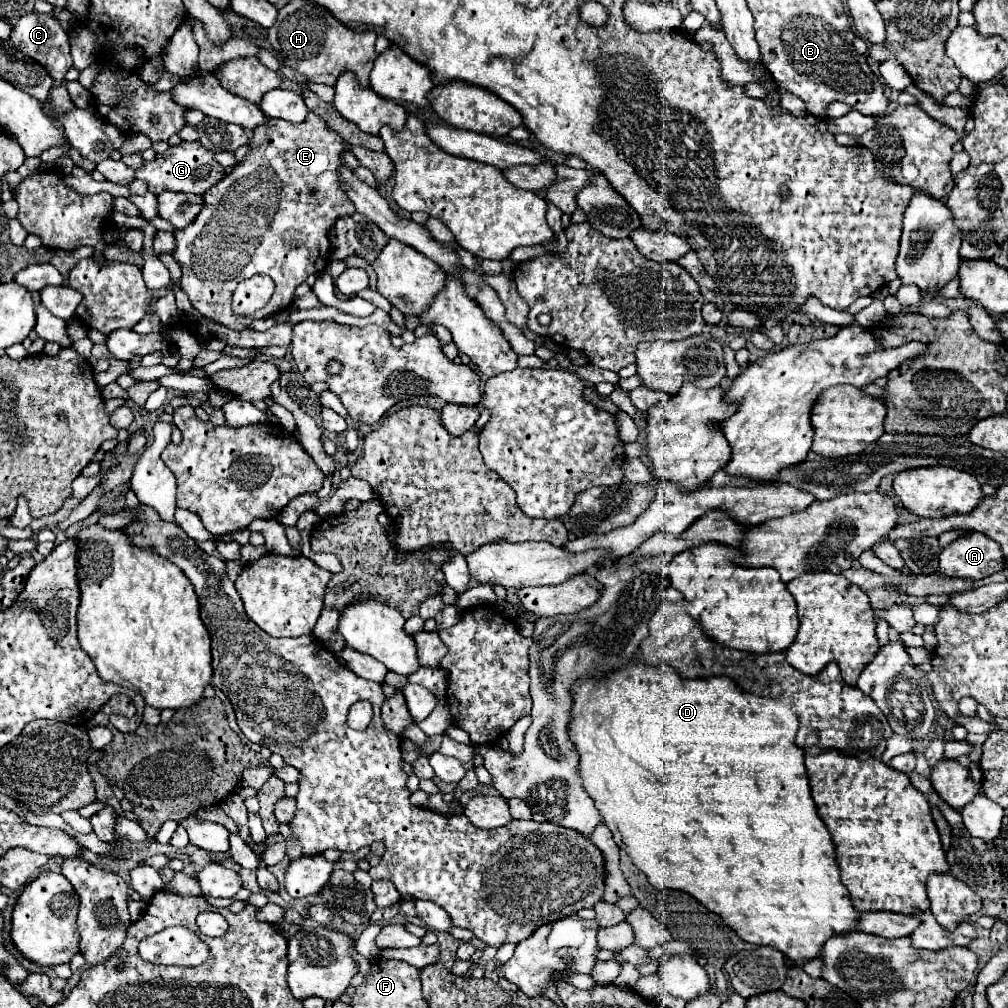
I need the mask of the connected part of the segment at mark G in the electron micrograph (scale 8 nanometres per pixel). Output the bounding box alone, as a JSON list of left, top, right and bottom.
[136,142,224,196]

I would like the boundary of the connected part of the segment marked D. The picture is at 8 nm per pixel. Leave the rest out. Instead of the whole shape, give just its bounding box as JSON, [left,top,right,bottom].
[568,658,860,966]

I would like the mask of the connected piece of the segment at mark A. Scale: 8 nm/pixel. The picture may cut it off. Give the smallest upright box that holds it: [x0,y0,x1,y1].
[940,532,1004,580]

